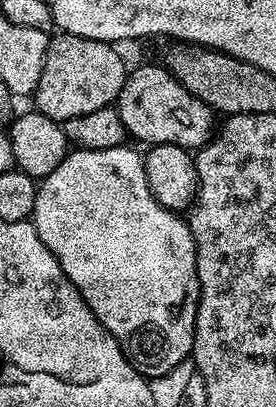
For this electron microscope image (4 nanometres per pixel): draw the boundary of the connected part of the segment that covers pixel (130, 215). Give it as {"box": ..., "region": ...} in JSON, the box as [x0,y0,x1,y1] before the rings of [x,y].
{"box":[32,146,198,378],"region":[[[127,146],[109,148],[108,150],[81,150],[71,151],[52,170],[52,174],[41,177],[38,184],[38,193],[34,203],[34,215],[32,223],[38,231],[40,242],[52,250],[56,262],[60,262],[60,270],[64,270],[66,277],[76,286],[78,293],[84,298],[84,302],[96,314],[96,318],[116,338],[116,342],[122,347],[122,353],[130,359],[130,363],[147,378],[168,374],[174,367],[184,362],[194,350],[194,323],[196,322],[196,310],[198,309],[198,271],[196,270],[196,246],[194,235],[190,233],[189,223],[182,220],[177,211],[160,206],[152,194],[152,190],[146,181],[146,166],[141,155],[137,156]]]}

